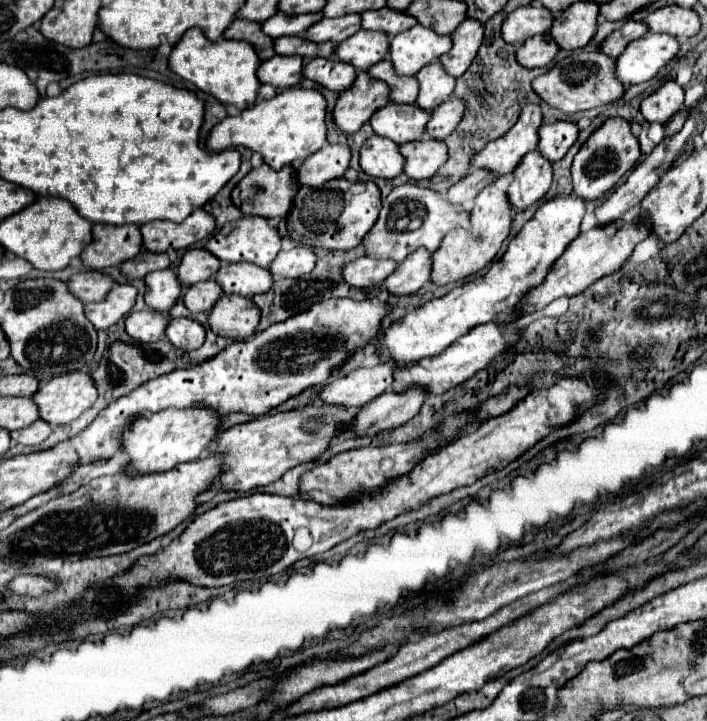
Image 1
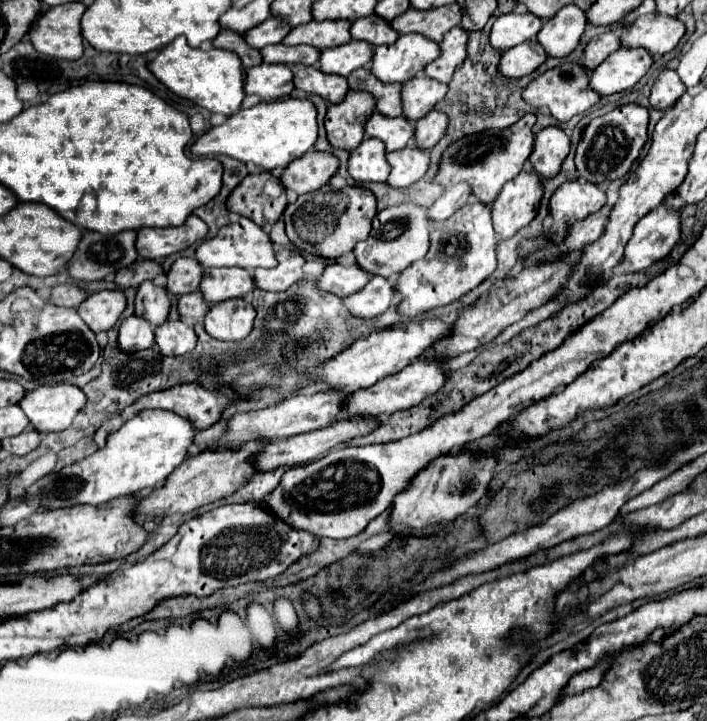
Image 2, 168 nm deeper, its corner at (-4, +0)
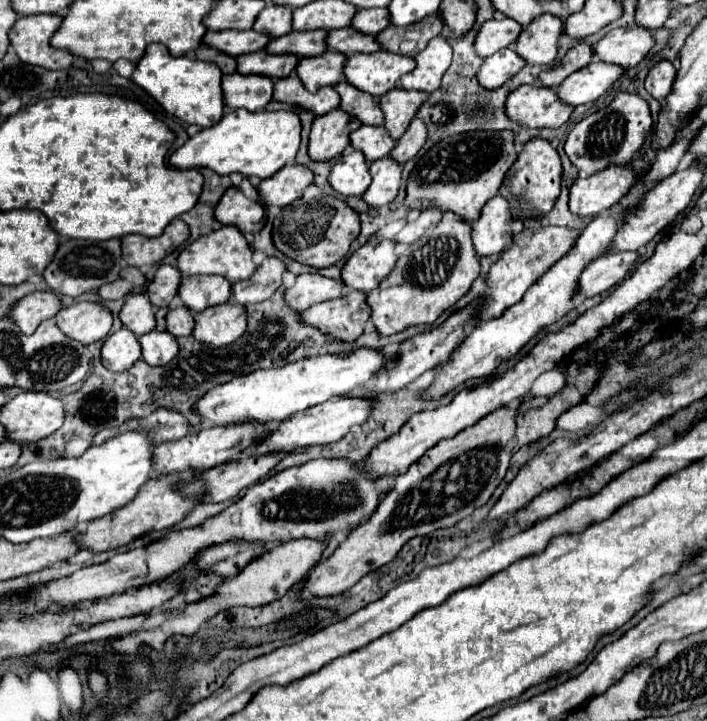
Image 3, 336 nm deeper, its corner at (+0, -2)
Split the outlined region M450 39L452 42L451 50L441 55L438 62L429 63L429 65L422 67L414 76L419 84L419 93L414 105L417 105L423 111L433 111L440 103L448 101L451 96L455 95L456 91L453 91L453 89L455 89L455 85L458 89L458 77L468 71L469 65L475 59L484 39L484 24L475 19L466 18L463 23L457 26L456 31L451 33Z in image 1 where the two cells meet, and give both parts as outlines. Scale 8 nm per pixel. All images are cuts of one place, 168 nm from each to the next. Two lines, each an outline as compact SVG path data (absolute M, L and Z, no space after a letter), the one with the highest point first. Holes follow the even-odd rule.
M466 18L457 26L456 31L451 33L451 50L441 55L441 62L446 74L452 75L456 81L460 75L468 71L469 65L475 59L481 42L484 39L484 24L475 19Z
M441 62L429 63L422 67L414 78L419 84L419 93L414 105L423 111L433 111L435 107L448 101L455 95L455 85L458 89L458 81L452 75L446 74Z

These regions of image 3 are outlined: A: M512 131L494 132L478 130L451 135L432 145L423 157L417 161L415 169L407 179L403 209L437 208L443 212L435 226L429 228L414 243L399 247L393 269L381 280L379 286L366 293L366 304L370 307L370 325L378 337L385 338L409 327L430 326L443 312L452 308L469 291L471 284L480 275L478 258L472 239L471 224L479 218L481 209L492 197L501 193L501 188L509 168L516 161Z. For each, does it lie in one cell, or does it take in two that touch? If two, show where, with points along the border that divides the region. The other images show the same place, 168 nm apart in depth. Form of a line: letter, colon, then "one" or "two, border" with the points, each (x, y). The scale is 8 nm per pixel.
A: two, border (443, 212), (445, 210), (453, 212), (463, 221), (467, 221), (470, 224)

